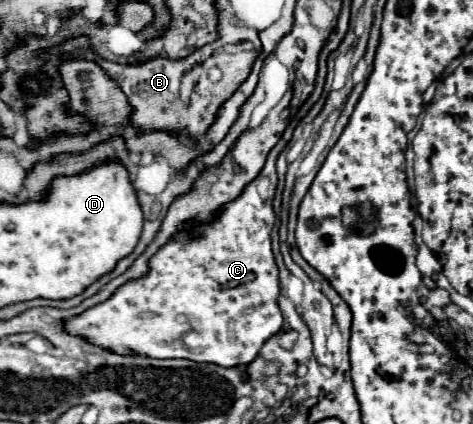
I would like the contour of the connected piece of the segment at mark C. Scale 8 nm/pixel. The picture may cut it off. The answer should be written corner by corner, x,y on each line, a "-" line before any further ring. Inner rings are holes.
295,121
287,127
287,131
283,133
281,141
271,149
269,157
267,157
267,163
265,167
261,169
261,173
241,191
241,195
229,203
225,203
221,209
219,209
219,215
213,217
211,221
195,221
193,227
189,231
179,231
177,235
173,235
151,259
149,259
149,271
147,275
139,277
139,279
133,279
133,281
127,281
125,285
121,285
107,301
91,307
91,309
85,309
81,315
75,315
71,319
65,319
63,321
63,327
69,335
75,335
75,337
83,337
87,343
91,345
97,345
101,349
107,349
111,353
117,353
117,355
141,355
141,357
153,357
153,359
173,359
173,357
181,357
181,359
191,359
191,361
203,361
203,363
215,363
219,367
237,367
237,365
249,365
251,361
255,361
255,357
259,355
263,343
277,335
283,327
283,315
281,315
281,309
277,305
277,297
279,297
279,269
277,269
277,263
273,259
273,251
271,251
271,229
273,229
273,223
275,223
275,213
273,213
273,195
275,195
275,187
277,187
277,173
275,173
275,161
281,153
281,149
289,143
291,139
291,133
293,133
293,127
295,127

